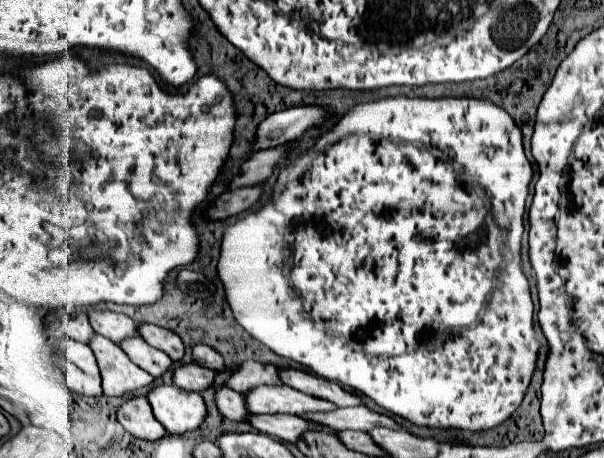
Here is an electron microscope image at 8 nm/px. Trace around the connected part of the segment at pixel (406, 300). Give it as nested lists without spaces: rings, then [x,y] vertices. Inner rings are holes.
[[[401,95],[401,97],[385,97],[379,101],[353,105],[333,125],[333,129],[321,133],[313,141],[313,147],[309,147],[305,153],[296,155],[293,161],[285,164],[284,169],[279,169],[279,175],[272,190],[271,201],[273,201],[275,209],[285,215],[287,223],[291,227],[291,233],[293,233],[293,243],[289,245],[289,255],[287,255],[287,263],[285,263],[283,271],[291,279],[295,293],[291,291],[287,277],[281,273],[281,263],[283,264],[281,247],[283,247],[285,221],[283,221],[283,215],[279,215],[273,209],[273,205],[267,205],[266,201],[257,211],[243,212],[237,221],[233,225],[229,225],[223,233],[221,253],[219,253],[219,261],[217,261],[217,273],[219,273],[219,279],[223,283],[227,303],[233,311],[235,321],[253,339],[267,345],[275,355],[291,359],[291,361],[303,365],[313,375],[319,375],[319,377],[329,379],[329,381],[337,381],[339,385],[373,399],[387,413],[401,417],[407,423],[415,423],[419,427],[429,427],[429,429],[443,429],[443,431],[449,431],[449,429],[461,429],[461,431],[495,429],[495,427],[503,425],[507,419],[511,419],[511,415],[517,411],[517,407],[521,407],[521,403],[527,395],[527,387],[531,383],[531,377],[535,373],[537,353],[541,347],[539,339],[533,331],[533,301],[531,301],[529,281],[527,281],[521,267],[523,216],[525,215],[531,181],[533,181],[533,165],[525,157],[521,127],[515,123],[515,119],[503,107],[497,107],[489,99],[477,99],[477,97],[439,97],[439,99],[413,97],[411,99],[411,97]],[[347,131],[367,133],[367,135],[383,137],[383,139],[371,139],[367,135],[347,135]],[[433,151],[439,151],[441,157],[433,155]],[[468,188],[485,188],[490,197],[490,206],[485,223],[477,229],[471,229],[471,205],[468,205]],[[295,295],[301,299],[303,309],[301,309],[299,299],[295,299]],[[309,315],[313,321],[321,321],[325,331],[333,337],[329,337],[317,323],[313,323],[309,319]],[[349,343],[351,345],[359,343],[359,351],[355,351],[355,347],[351,347]],[[371,355],[375,355],[375,357],[395,355],[395,359],[371,359]]]

